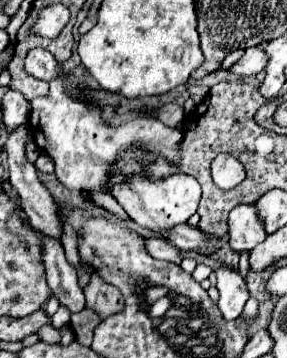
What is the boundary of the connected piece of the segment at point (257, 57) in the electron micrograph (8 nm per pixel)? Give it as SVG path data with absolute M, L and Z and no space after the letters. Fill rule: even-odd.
M255 46L255 48L247 48L243 58L239 62L235 62L229 72L235 76L235 78L251 78L255 74L259 74L261 70L265 68L265 52L261 46Z

